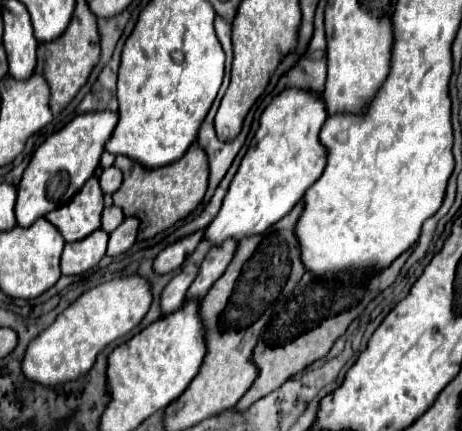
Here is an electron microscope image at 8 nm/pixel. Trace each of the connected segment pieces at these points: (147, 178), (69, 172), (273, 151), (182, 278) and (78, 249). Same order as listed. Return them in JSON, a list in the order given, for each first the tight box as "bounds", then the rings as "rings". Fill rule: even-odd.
[{"bounds":[112,142,208,240],"rings":[[[194,142],[176,164],[152,168],[154,172],[128,156],[116,156],[114,166],[124,172],[124,180],[122,186],[112,194],[112,198],[114,204],[124,210],[124,216],[136,216],[140,220],[138,240],[152,238],[154,234],[170,228],[176,220],[188,216],[202,202],[208,188],[208,156],[198,146],[198,142]]]},{"bounds":[16,110,118,228],"rings":[[[110,110],[86,112],[70,120],[62,130],[50,134],[34,152],[28,168],[24,170],[22,182],[18,184],[16,198],[16,220],[22,228],[28,228],[34,220],[46,216],[54,208],[72,200],[82,184],[94,174],[100,164],[106,140],[112,136],[118,122],[118,114]]]},{"bounds":[206,88,328,244],"rings":[[[286,88],[272,98],[260,116],[260,126],[242,158],[218,216],[206,228],[206,238],[210,238],[212,244],[222,244],[226,238],[242,240],[242,236],[262,234],[298,204],[326,166],[328,150],[318,138],[326,116],[324,98],[310,90]]]},{"bounds":[162,264,198,314],"rings":[[[184,264],[182,270],[168,282],[168,286],[162,292],[162,314],[170,314],[182,306],[190,284],[198,276],[198,270],[198,264]]]},{"bounds":[62,228,108,274],"rings":[[[98,228],[94,234],[86,236],[84,240],[78,240],[74,244],[66,244],[62,252],[62,274],[82,274],[96,266],[100,258],[106,254],[106,242],[108,234]]]}]

